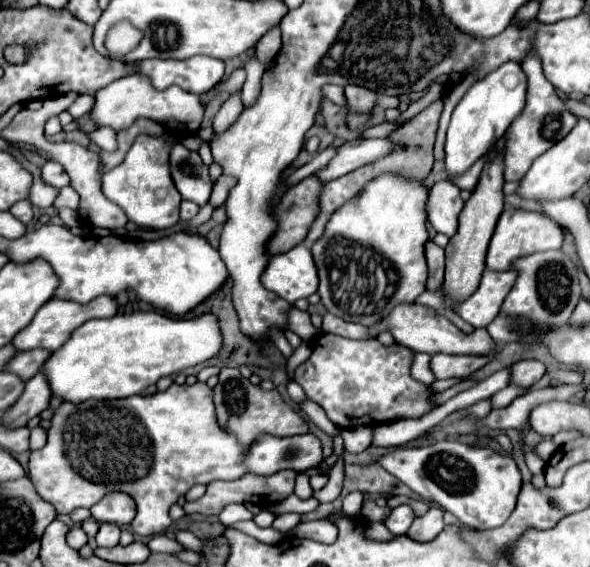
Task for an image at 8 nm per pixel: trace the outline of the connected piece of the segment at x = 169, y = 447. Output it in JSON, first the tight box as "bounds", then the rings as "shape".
{"bounds":[28,382,322,536],"shape":[[[202,382],[194,386],[172,384],[166,392],[156,392],[154,396],[132,396],[120,400],[86,400],[80,404],[62,402],[50,420],[50,430],[46,430],[46,446],[30,452],[28,478],[32,480],[38,496],[50,502],[58,514],[70,514],[74,508],[92,508],[108,492],[126,492],[134,498],[138,514],[132,522],[132,530],[140,536],[164,534],[172,520],[168,510],[178,502],[194,484],[210,484],[212,480],[236,480],[244,472],[256,472],[270,476],[272,472],[292,468],[304,472],[322,462],[322,446],[314,434],[302,434],[292,438],[262,436],[248,454],[228,432],[216,424],[214,402],[210,400],[210,388]]]}

